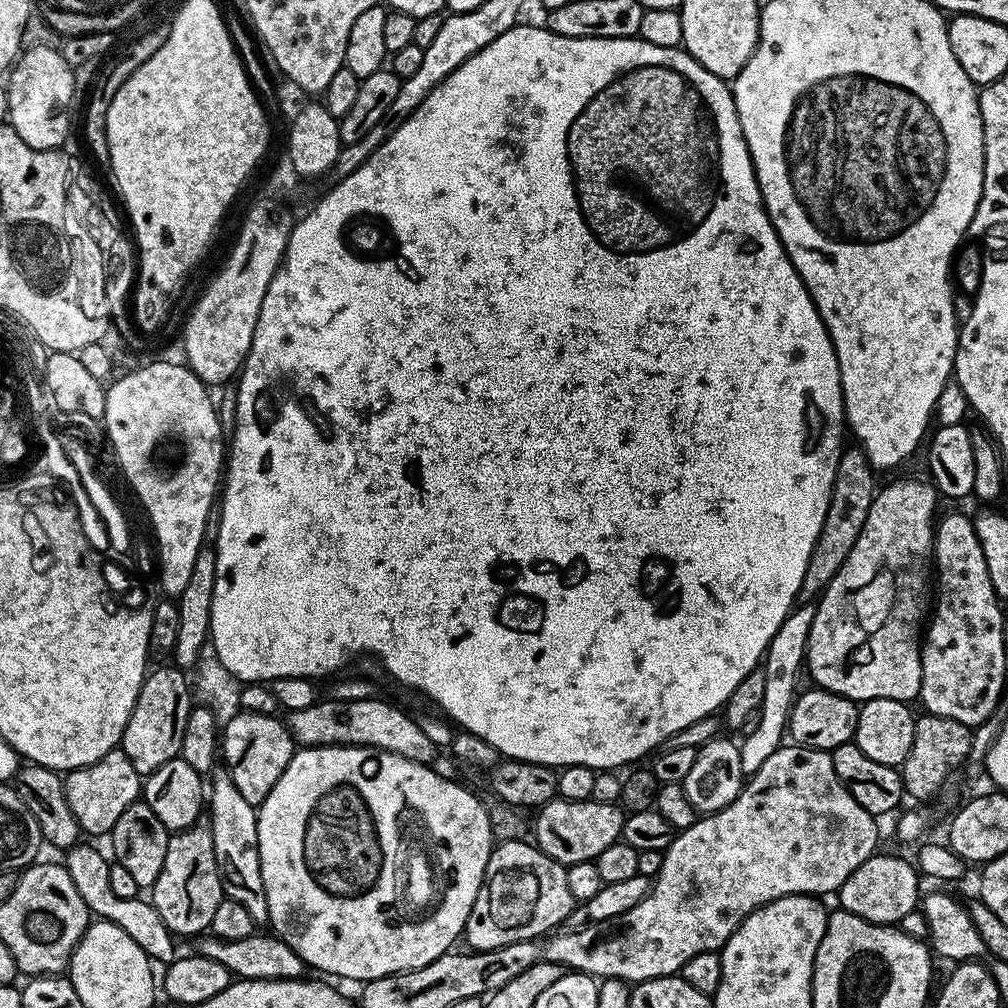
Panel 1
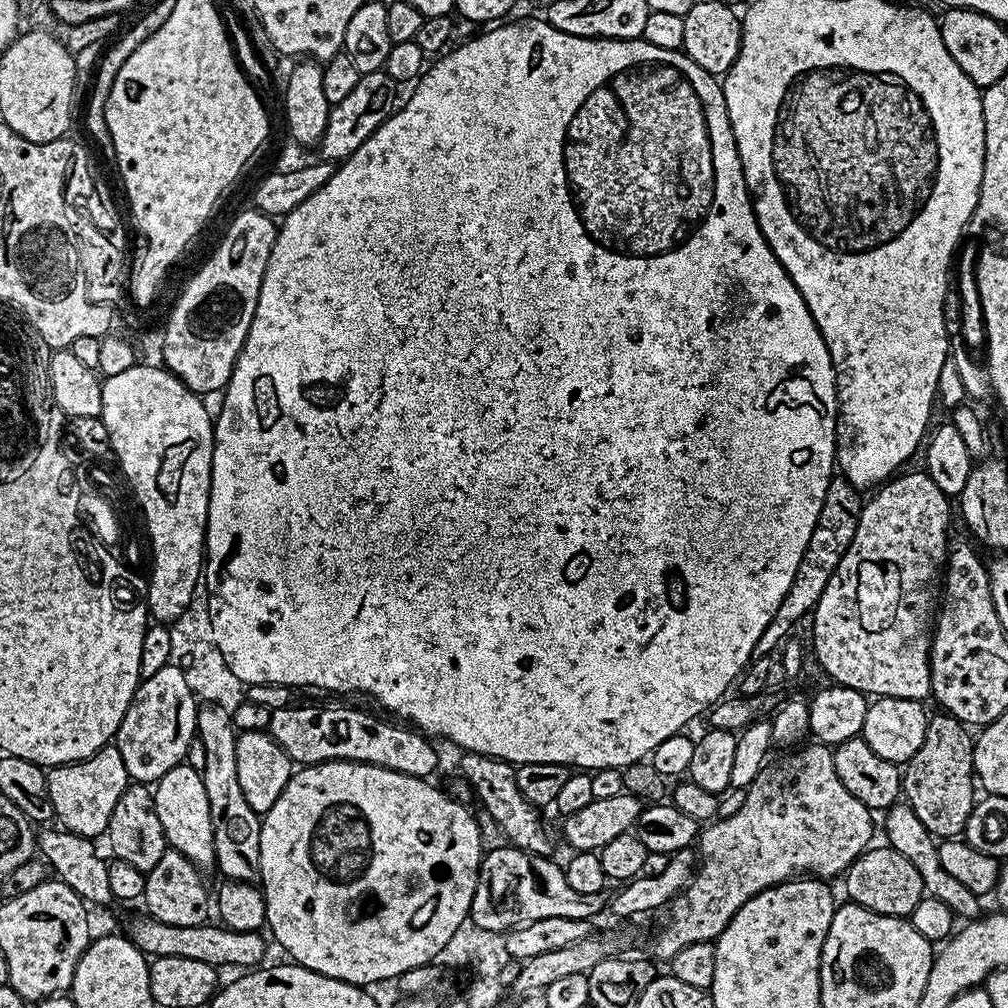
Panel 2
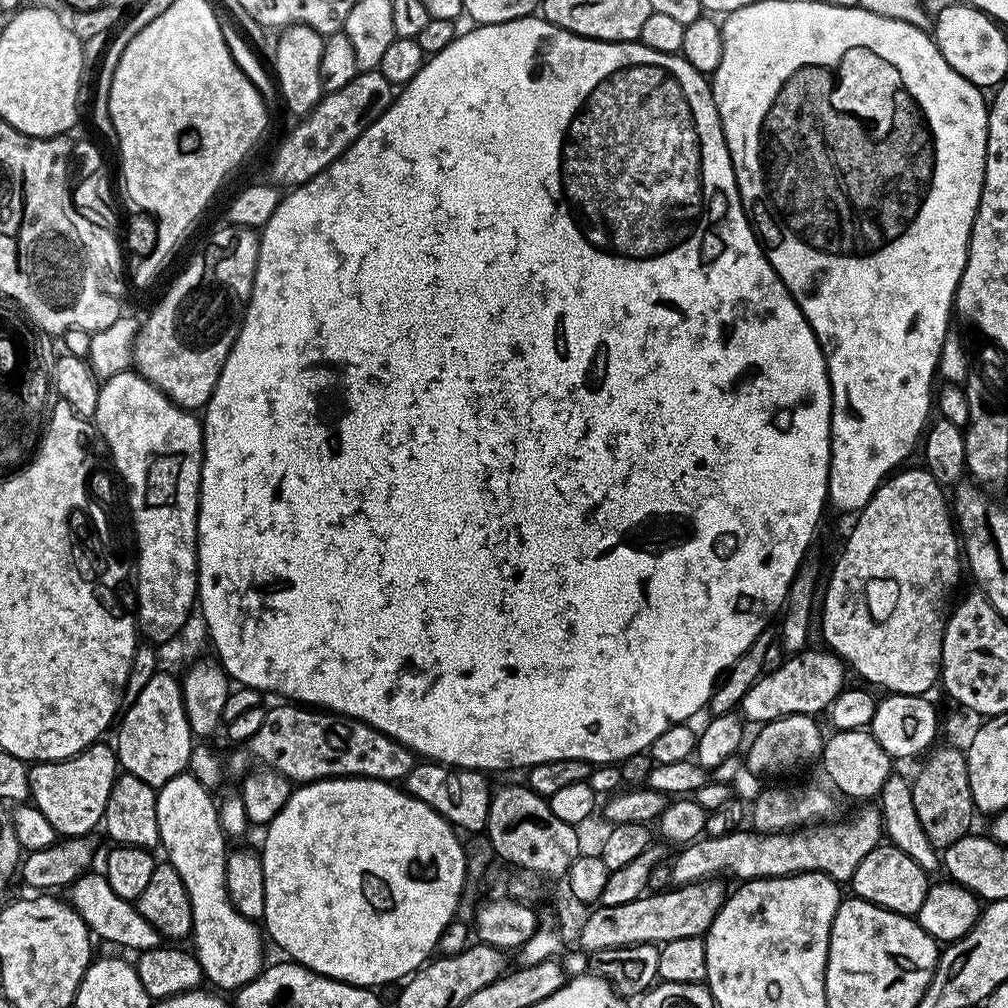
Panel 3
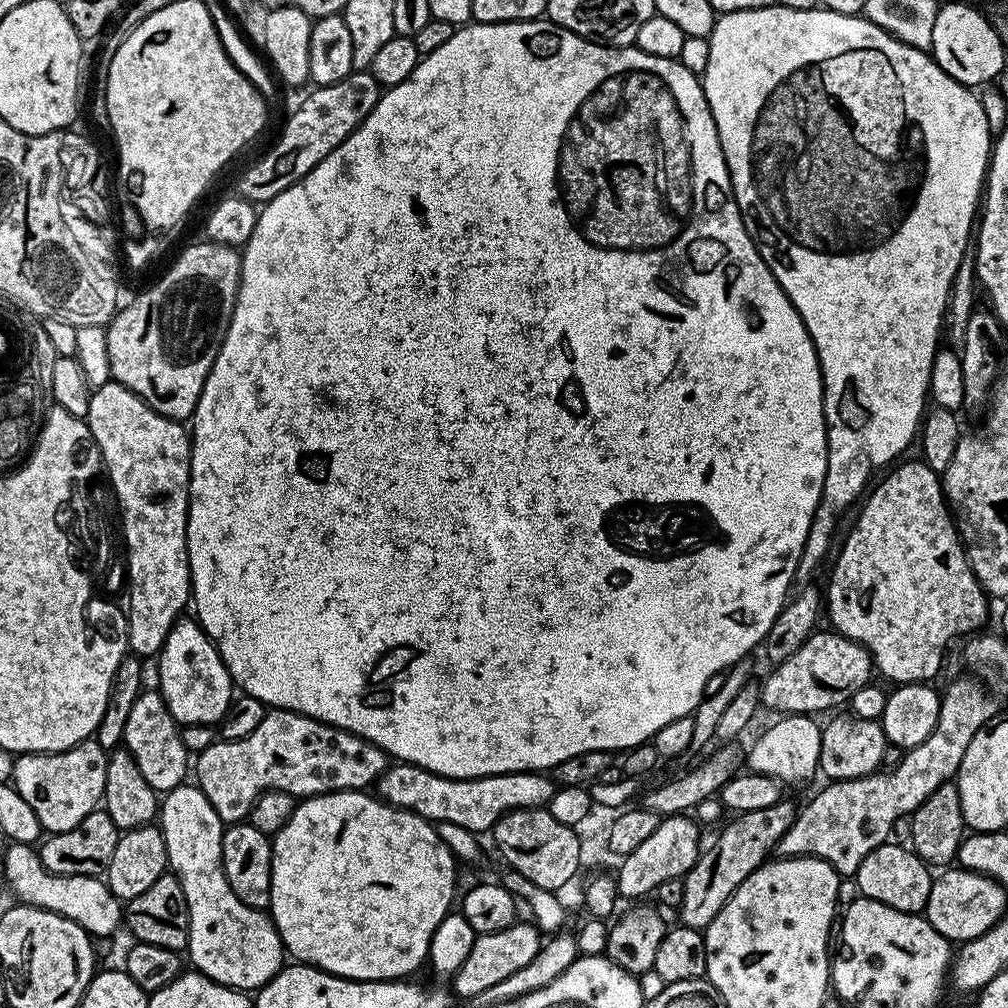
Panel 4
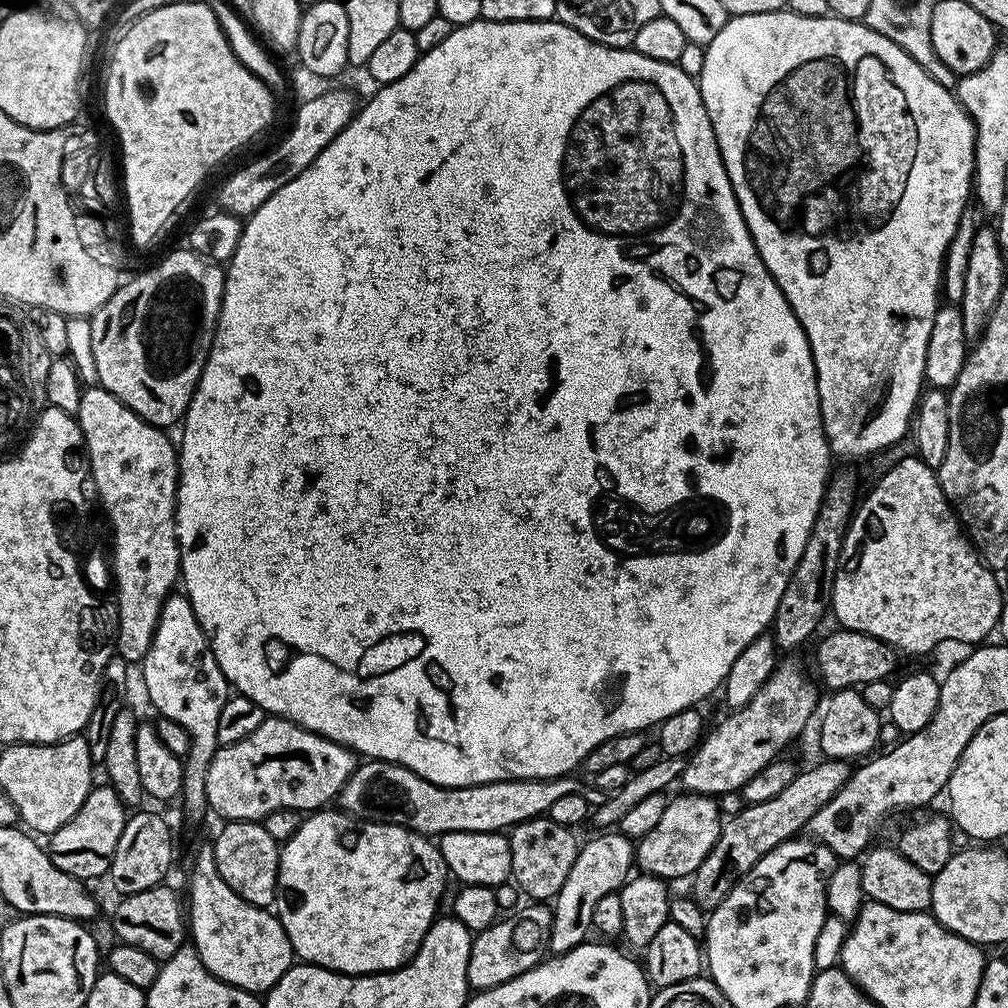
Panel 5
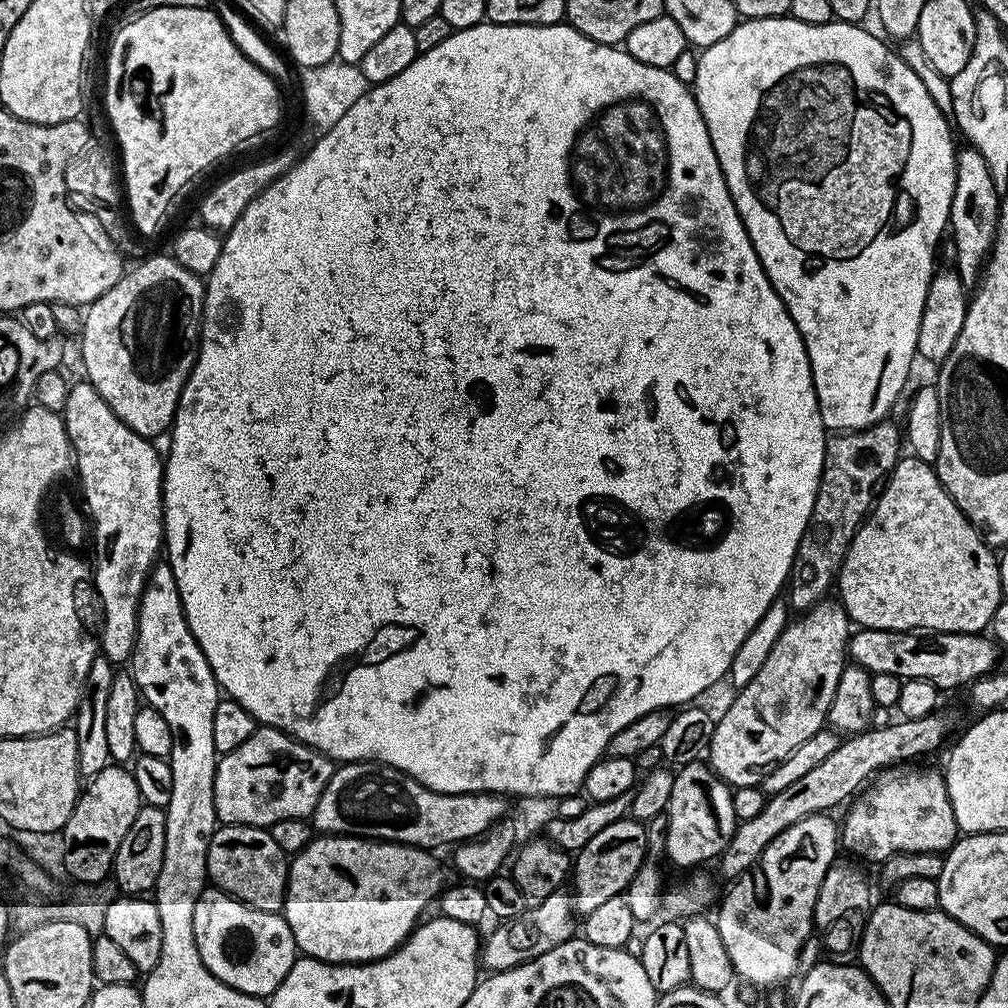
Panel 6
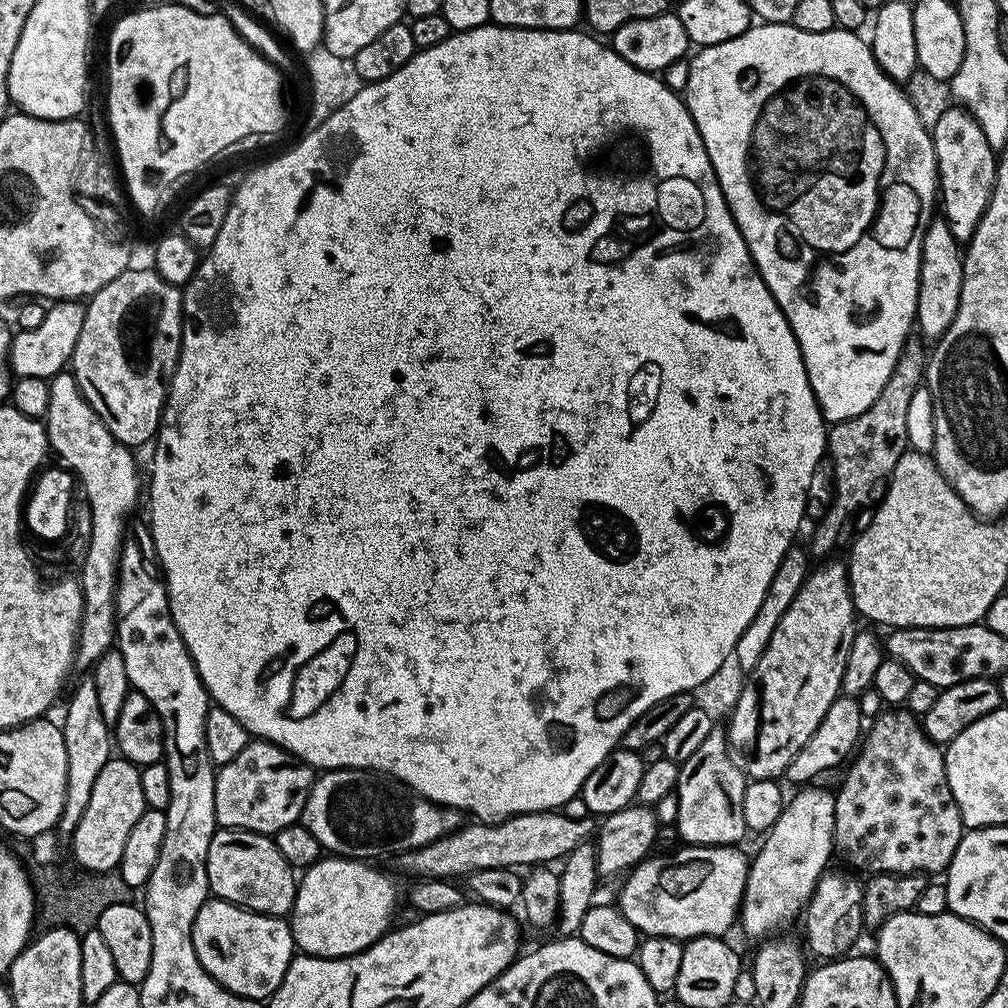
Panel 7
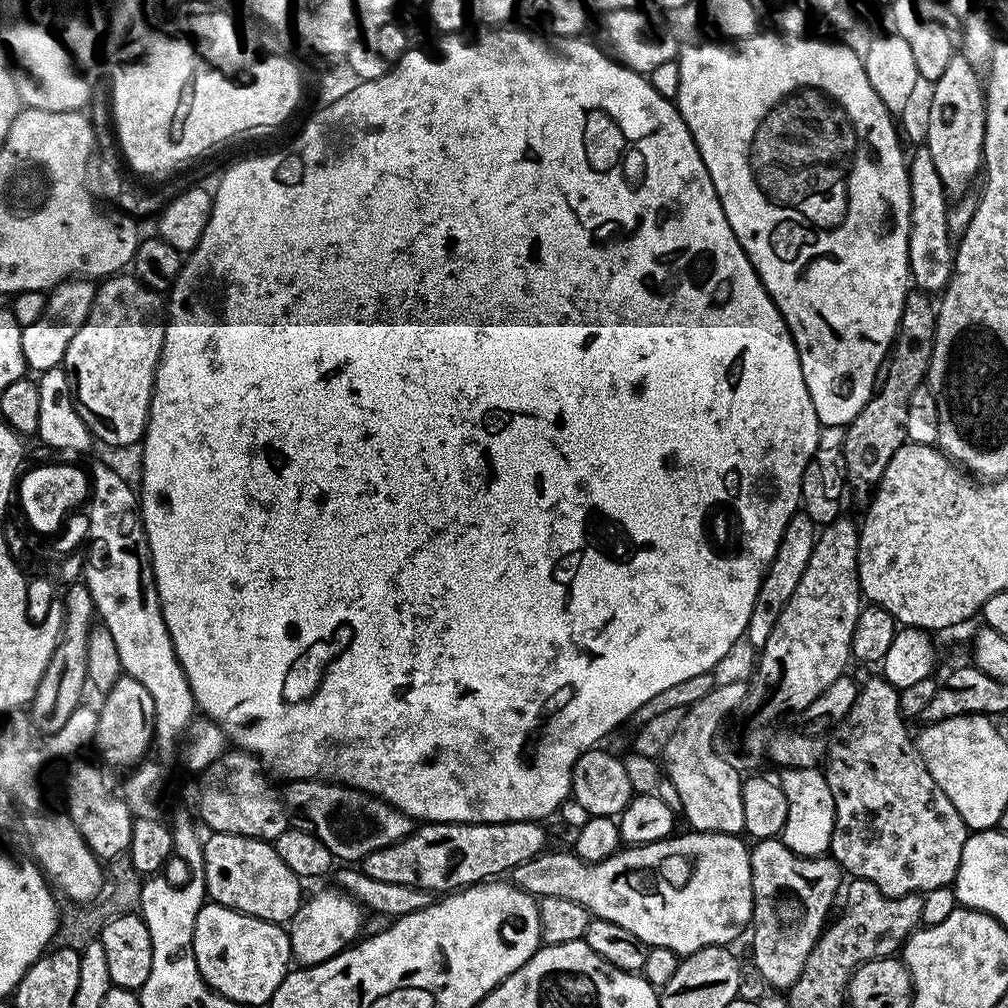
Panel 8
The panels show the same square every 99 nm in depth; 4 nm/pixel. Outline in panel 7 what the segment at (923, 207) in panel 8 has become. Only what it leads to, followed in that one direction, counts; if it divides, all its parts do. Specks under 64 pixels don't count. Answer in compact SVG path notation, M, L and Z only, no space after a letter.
M933 218L922 242L920 277L918 278L918 302L916 303L915 327L925 341L935 342L950 330L950 322L958 314L958 298L962 298L962 274L964 254L961 241L950 234L950 226L942 218Z

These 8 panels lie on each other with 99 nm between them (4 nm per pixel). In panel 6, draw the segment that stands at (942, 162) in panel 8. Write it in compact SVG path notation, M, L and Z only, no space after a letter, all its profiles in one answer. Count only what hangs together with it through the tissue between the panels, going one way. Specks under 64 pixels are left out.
M961 147L956 154L956 181L948 215L948 228L950 236L952 232L952 252L956 255L954 270L960 276L964 287L969 290L975 289L980 273L984 270L984 263L992 252L998 230L1001 199L1001 193L995 190L986 159L974 147Z

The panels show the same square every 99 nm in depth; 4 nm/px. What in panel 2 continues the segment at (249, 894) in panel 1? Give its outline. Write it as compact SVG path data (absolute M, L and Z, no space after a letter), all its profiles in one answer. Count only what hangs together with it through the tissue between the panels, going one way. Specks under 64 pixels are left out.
M200 706L197 710L197 724L195 739L202 746L204 751L204 767L202 775L204 778L204 785L206 786L206 798L210 798L210 826L214 826L214 854L216 855L215 867L220 868L221 877L224 880L241 880L247 884L259 881L260 878L260 825L262 823L261 817L254 810L250 810L250 805L246 803L246 798L242 794L242 786L238 783L238 750L236 749L236 737L238 733L236 728L232 725L232 713L224 706Z

